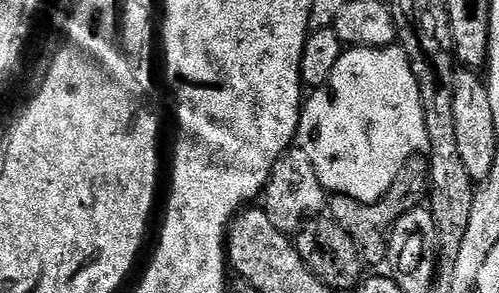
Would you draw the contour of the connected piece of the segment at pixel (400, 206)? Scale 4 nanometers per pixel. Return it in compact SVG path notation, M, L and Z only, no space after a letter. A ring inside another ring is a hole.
M412 158L400 168L395 175L394 182L389 186L389 190L376 204L362 204L348 196L335 194L328 199L325 208L330 219L335 220L337 226L341 226L341 230L345 230L345 234L349 234L349 238L353 238L359 255L363 257L364 261L368 265L382 265L387 252L387 237L391 227L409 210L418 208L424 203L428 189L428 161L423 158Z

